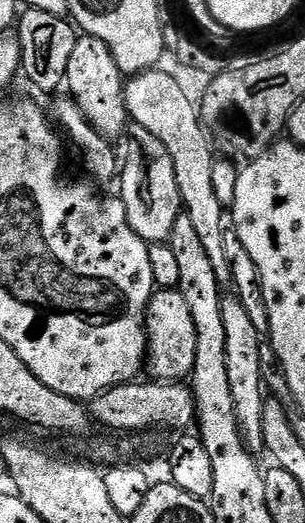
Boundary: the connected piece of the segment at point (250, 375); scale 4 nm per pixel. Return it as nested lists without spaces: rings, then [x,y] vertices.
[[[223,297],[222,315],[224,316],[224,364],[228,368],[228,388],[232,388],[232,404],[235,408],[236,424],[247,450],[258,456],[266,449],[264,444],[263,405],[267,395],[260,372],[260,350],[264,338],[258,335],[258,326],[250,315],[250,310],[238,298]]]

